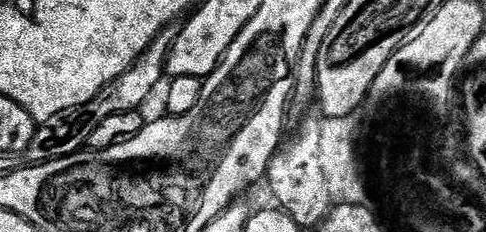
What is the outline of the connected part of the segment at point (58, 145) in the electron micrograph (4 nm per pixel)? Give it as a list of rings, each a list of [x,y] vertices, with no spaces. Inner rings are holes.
[[[163,31],[159,33],[154,42],[138,56],[137,61],[114,81],[108,82],[94,99],[84,105],[78,105],[69,113],[65,113],[61,117],[54,118],[39,126],[31,134],[26,152],[27,160],[35,164],[41,164],[43,161],[54,161],[57,158],[73,156],[89,142],[92,131],[104,119],[111,117],[112,114],[130,113],[139,110],[139,106],[149,97],[150,92],[158,84],[160,84],[159,86],[163,84],[163,68],[171,40],[172,37],[169,32]]]

